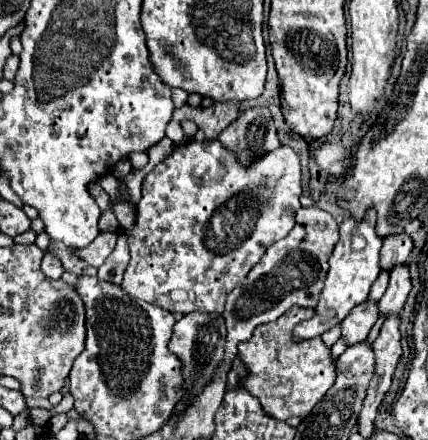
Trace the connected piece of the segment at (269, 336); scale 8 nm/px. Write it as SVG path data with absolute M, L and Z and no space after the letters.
M290 308L278 322L262 324L254 330L248 342L238 346L238 356L242 366L246 366L246 378L242 378L242 388L260 400L262 410L276 420L288 420L290 416L304 418L310 414L336 378L336 362L330 358L330 350L320 338L312 338L296 344L292 340L292 330L306 318L312 318L310 308Z

